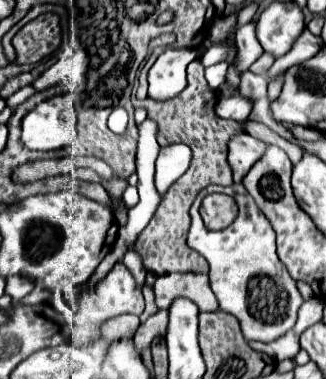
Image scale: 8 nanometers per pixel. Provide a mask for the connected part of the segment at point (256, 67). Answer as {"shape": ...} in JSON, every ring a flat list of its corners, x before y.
{"shape":[[264,52,264,54,250,66,250,72,254,72,254,74,266,74,266,70,274,64,274,60,276,60,276,58,272,58,272,54,266,54,266,52]]}

